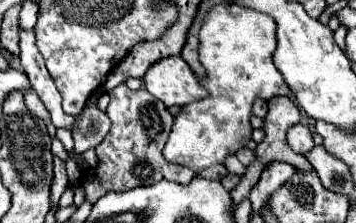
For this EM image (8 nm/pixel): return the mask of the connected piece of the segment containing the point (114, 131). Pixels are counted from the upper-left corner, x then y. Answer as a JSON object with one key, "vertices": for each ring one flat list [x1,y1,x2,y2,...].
{"vertices":[[121,83,119,87,109,91,109,97,111,103,107,107,107,115,111,119,111,131,95,147,99,165,95,169,89,169,87,177,85,175,81,177,81,185,85,187,85,197,91,203,95,203,99,197,103,197,109,191,129,191,141,185,159,183,163,179,175,181,179,185,189,185,193,179,193,171,179,165,169,165,161,155,173,125,173,115,169,113,169,109,159,99,149,95,147,89,143,87,131,91]]}

